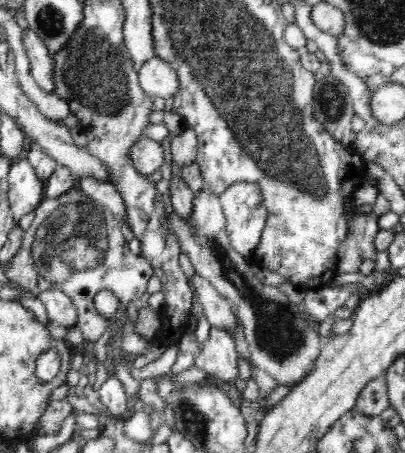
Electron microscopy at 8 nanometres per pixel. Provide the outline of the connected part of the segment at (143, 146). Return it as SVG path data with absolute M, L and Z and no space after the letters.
M142 136L130 148L128 157L132 159L132 163L134 163L139 174L150 177L154 172L161 170L160 166L164 162L164 148L161 142Z

